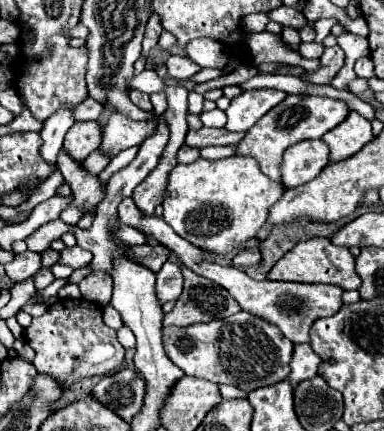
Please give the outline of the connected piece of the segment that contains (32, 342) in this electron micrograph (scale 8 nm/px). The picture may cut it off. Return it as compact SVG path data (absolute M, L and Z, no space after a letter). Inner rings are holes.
M67 298L51 304L43 316L35 318L33 324L25 328L25 340L35 350L33 366L37 372L53 378L63 390L81 378L91 378L93 374L113 374L125 360L125 348L119 344L115 330L103 324L101 308L83 298Z

